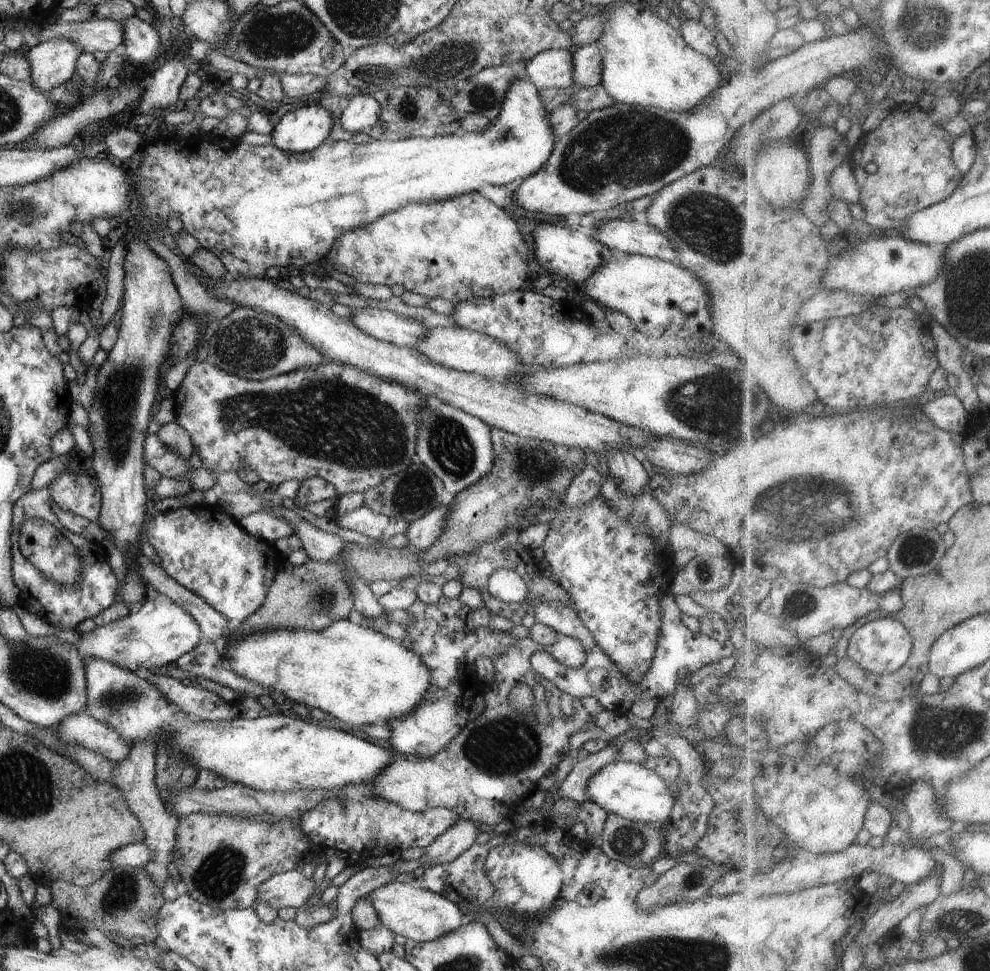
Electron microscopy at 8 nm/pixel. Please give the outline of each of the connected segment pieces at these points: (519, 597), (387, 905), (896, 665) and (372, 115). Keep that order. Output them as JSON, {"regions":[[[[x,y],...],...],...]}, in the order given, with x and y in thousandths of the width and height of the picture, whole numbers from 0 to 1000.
{"regions":[[[[515,586],[500,587],[493,596],[492,607],[499,616],[510,621],[524,621],[533,614],[526,589]]],[[[394,907],[392,910],[373,919],[370,925],[379,935],[384,953],[389,954],[399,963],[405,962],[421,971],[438,968],[440,965],[469,953],[464,932],[442,920],[420,913],[418,909]]],[[[897,634],[865,648],[857,660],[856,675],[865,680],[871,688],[888,693],[902,693],[911,688],[921,676],[924,666],[924,655],[914,641]]],[[[362,96],[353,101],[352,109],[345,114],[343,126],[352,136],[371,135],[379,129],[386,109],[376,99]]]]}

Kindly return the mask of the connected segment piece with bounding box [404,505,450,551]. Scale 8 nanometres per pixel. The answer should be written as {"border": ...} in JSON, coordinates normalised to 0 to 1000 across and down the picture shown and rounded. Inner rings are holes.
{"border":[[[443,521],[425,531],[422,536],[413,539],[408,549],[418,566],[427,567],[431,565],[445,551],[454,521]]]}

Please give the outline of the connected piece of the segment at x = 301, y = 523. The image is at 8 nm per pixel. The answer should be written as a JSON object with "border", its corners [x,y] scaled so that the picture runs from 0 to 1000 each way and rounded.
{"border":[[[285,519],[274,522],[273,527],[292,536],[297,541],[298,551],[306,558],[311,575],[336,578],[345,568],[348,558],[340,550],[322,545]]]}

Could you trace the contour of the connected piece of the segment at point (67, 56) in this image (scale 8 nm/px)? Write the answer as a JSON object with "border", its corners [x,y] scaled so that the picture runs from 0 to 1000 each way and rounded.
{"border":[[[55,40],[33,47],[25,56],[31,67],[30,85],[44,97],[61,87],[70,87],[82,56],[77,45],[68,41]]]}

